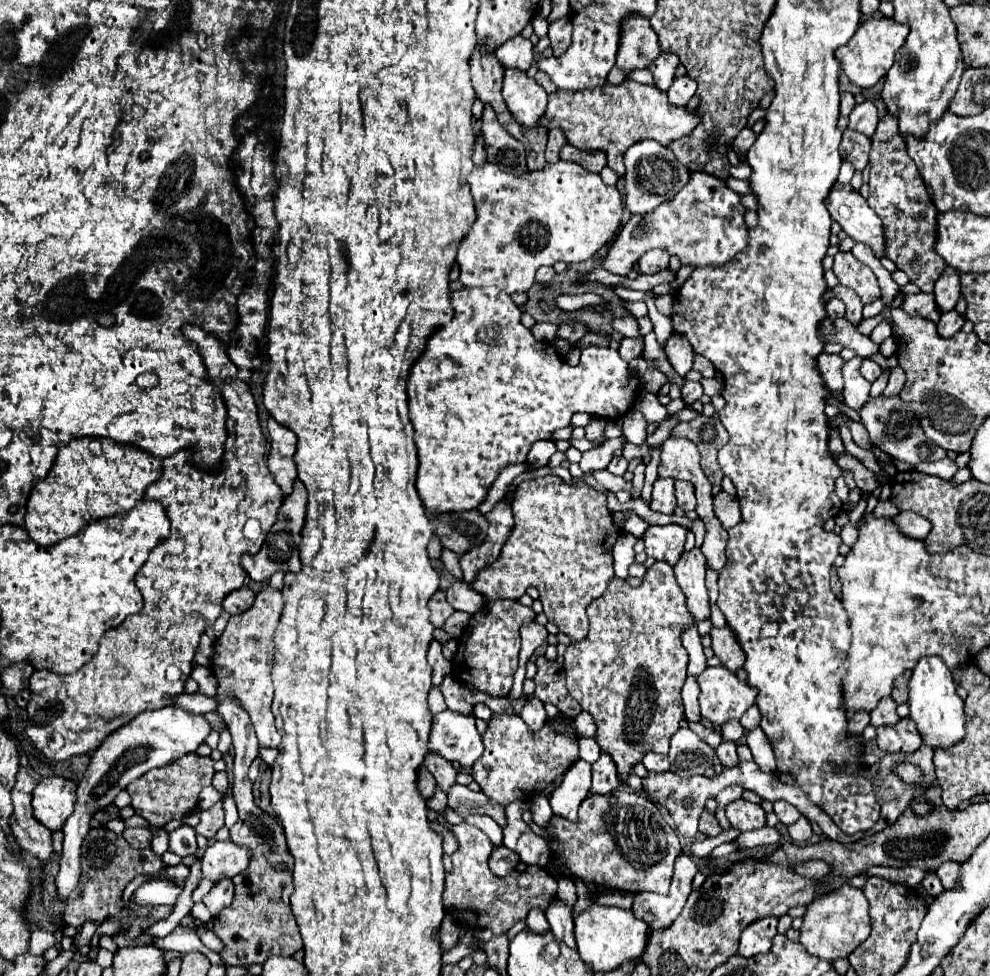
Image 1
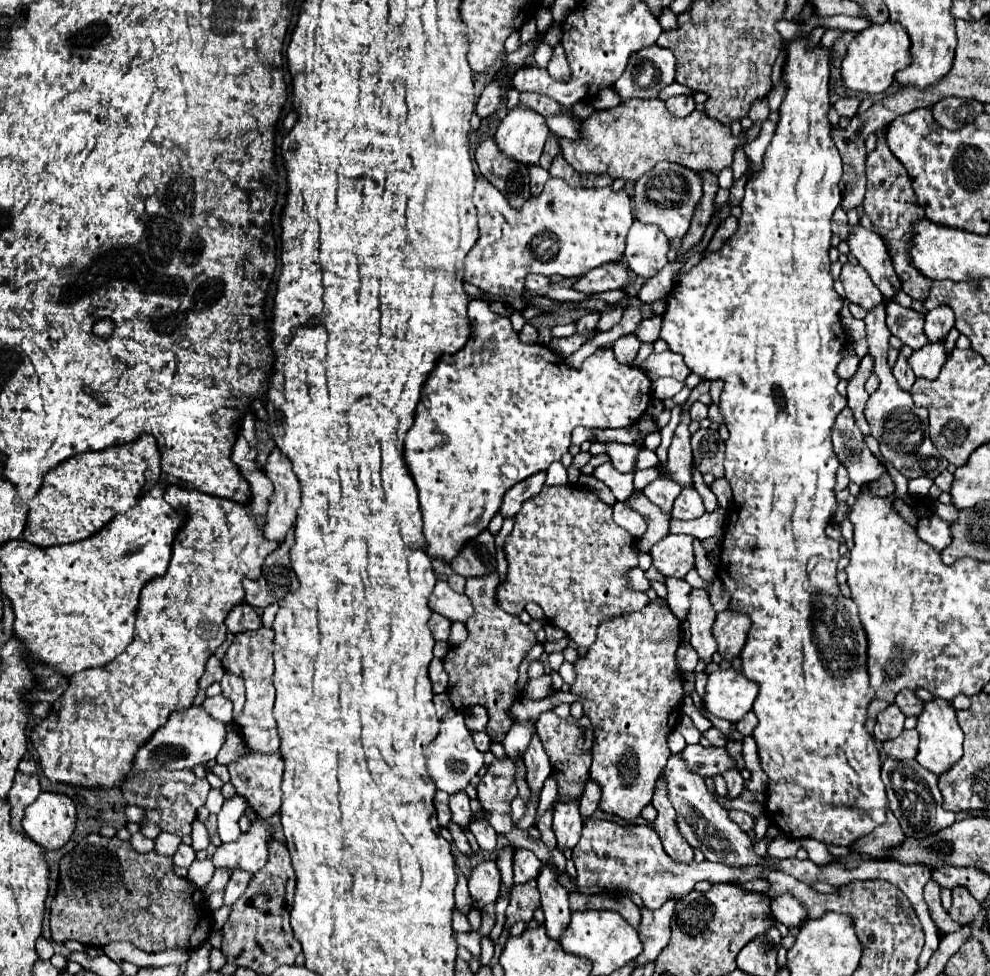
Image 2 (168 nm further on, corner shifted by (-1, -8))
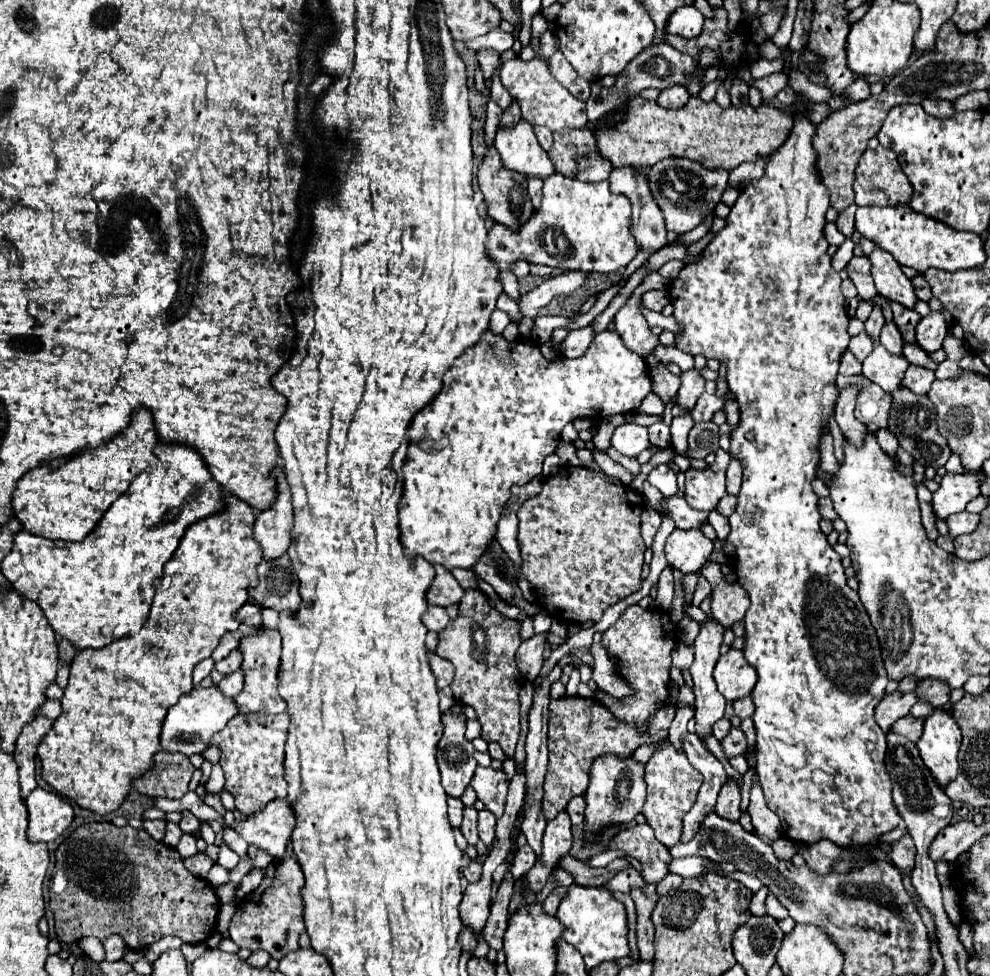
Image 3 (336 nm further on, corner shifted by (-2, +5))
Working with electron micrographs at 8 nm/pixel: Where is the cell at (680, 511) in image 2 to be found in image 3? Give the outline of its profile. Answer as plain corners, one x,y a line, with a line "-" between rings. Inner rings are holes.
721,448
715,452
716,460
706,470
694,470
688,468
686,474
686,486
684,486
684,498
686,502
696,508
710,512
716,508
718,500
726,494
726,468
730,464
730,454

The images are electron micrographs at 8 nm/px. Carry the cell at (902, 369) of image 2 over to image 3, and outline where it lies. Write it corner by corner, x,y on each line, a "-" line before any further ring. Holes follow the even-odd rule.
890,322
890,324
886,324
886,326
882,328
880,342
882,342
882,346
884,346
890,354
894,354
894,356
904,356
904,354
902,354
904,340
902,340
902,336
900,336
900,332
898,332
898,328
896,328
894,322

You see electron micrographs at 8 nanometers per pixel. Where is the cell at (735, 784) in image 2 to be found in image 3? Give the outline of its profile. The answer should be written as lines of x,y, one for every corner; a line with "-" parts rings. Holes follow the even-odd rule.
728,778
722,784
722,790
720,790
718,802
716,802
716,812
728,820
740,818
740,786
734,778

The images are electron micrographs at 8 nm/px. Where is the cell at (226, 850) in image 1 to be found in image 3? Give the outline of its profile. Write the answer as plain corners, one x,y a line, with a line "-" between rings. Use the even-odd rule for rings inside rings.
274,800
254,816
246,816
236,824
236,832
252,846
264,848
274,860
280,860
294,828
294,816
286,800

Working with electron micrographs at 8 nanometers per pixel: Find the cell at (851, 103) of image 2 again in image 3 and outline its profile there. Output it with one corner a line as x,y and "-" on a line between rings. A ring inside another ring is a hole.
864,78
854,80
854,84
850,84
850,88
846,88
846,92
842,92
842,100
846,100
846,102
860,102
868,96
870,96
870,90
868,90
868,82

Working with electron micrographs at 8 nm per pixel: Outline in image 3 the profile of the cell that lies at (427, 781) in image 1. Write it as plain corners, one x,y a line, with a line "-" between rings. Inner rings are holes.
448,796
448,818
450,818
452,826
460,826
460,822
462,822
462,808
464,808
464,804
462,804
460,798
454,800
452,796

